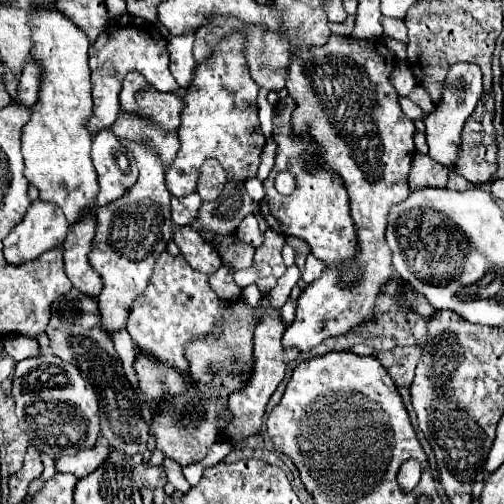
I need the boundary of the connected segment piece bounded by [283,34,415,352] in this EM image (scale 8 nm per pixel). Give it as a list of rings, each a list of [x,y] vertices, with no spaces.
[[[331,34],[329,44],[321,48],[293,48],[291,46],[291,64],[289,64],[289,78],[287,78],[287,90],[289,96],[297,102],[297,110],[293,114],[293,126],[295,130],[301,130],[303,126],[309,128],[311,138],[319,144],[319,156],[321,166],[335,170],[343,176],[349,200],[351,200],[351,218],[357,228],[357,242],[359,242],[359,260],[357,274],[349,280],[347,286],[343,286],[343,274],[341,268],[325,268],[325,272],[309,284],[303,294],[297,300],[297,316],[293,324],[283,334],[283,346],[291,348],[297,346],[301,352],[307,352],[321,344],[323,340],[339,334],[347,334],[351,328],[359,326],[361,322],[367,322],[373,318],[373,304],[377,294],[383,288],[383,282],[391,278],[393,266],[391,266],[391,250],[385,242],[385,228],[387,228],[387,214],[389,208],[395,202],[401,202],[411,192],[407,186],[409,168],[415,156],[413,146],[413,134],[415,126],[413,120],[409,120],[397,102],[397,92],[389,82],[389,76],[395,68],[395,56],[379,42],[379,40],[355,40],[349,36]]]

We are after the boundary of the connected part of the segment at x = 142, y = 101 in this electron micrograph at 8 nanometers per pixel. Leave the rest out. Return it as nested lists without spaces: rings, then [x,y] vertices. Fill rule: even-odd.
[[[139,72],[127,74],[119,100],[121,112],[125,114],[147,118],[167,132],[175,132],[179,128],[179,114],[183,110],[181,94],[157,92]]]

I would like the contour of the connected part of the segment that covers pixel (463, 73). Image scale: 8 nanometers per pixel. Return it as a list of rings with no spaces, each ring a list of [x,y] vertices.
[[[453,64],[447,72],[447,78],[443,82],[443,98],[435,104],[435,110],[425,116],[425,136],[429,144],[429,156],[435,158],[439,164],[453,166],[457,152],[459,152],[459,142],[461,142],[461,130],[467,118],[473,114],[477,100],[483,94],[481,86],[481,70],[475,64]]]

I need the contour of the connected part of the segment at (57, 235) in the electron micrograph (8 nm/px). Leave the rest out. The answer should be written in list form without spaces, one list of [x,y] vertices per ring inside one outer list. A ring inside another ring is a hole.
[[[35,200],[29,206],[23,222],[19,222],[19,226],[15,226],[15,230],[11,230],[11,234],[5,238],[5,258],[7,258],[7,262],[23,264],[27,260],[39,258],[43,252],[47,252],[55,246],[61,246],[63,240],[65,240],[67,228],[69,228],[69,222],[63,214],[63,210],[59,210],[59,206],[53,206],[53,204],[43,202],[43,200]]]

